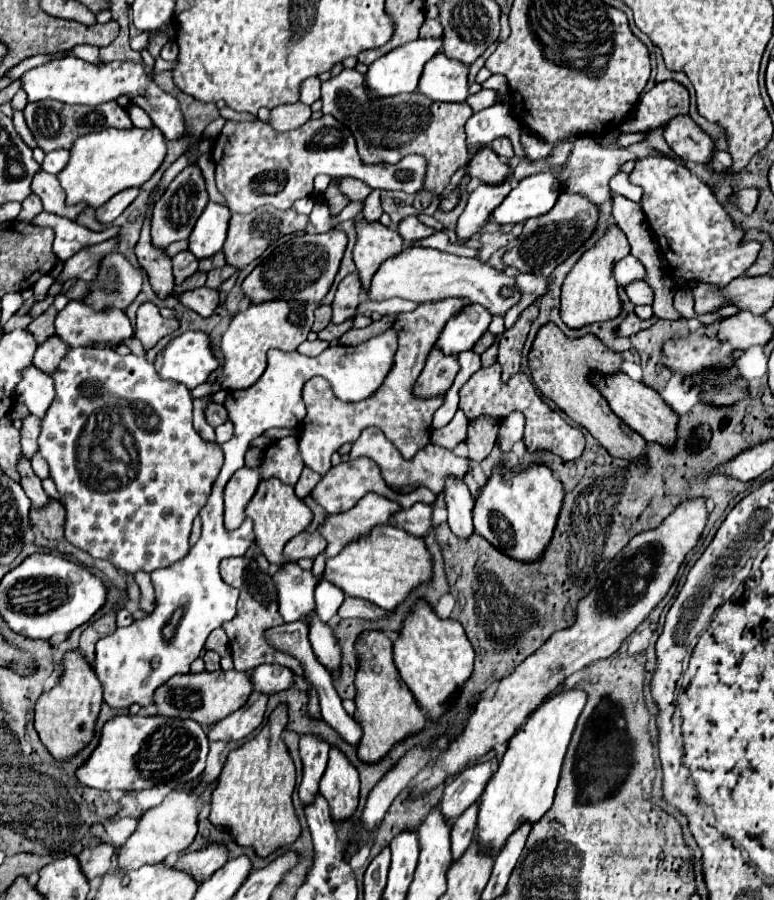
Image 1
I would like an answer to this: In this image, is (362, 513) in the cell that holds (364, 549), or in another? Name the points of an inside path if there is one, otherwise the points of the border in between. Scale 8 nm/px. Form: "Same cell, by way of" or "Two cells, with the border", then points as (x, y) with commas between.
Two cells, with the border (327, 563), (330, 557), (338, 556), (343, 551), (343, 548), (346, 548), (351, 542), (356, 542), (371, 535), (373, 528), (391, 524)

